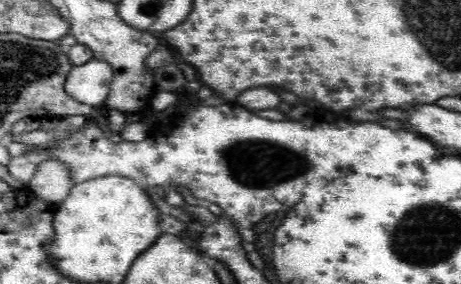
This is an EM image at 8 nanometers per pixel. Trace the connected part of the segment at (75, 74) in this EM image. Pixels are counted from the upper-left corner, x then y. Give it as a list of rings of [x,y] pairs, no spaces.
[[[92,57],[88,63],[74,65],[65,81],[65,92],[86,105],[104,104],[113,80],[114,70],[109,63]]]

